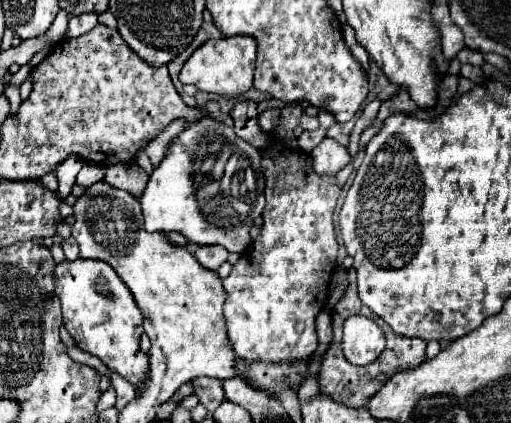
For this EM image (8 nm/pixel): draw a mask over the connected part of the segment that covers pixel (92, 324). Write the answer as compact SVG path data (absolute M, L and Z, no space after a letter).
M64 260L56 266L56 296L62 304L64 326L80 350L100 358L108 370L132 386L148 380L148 356L140 354L140 336L144 334L142 314L112 266L102 260Z

